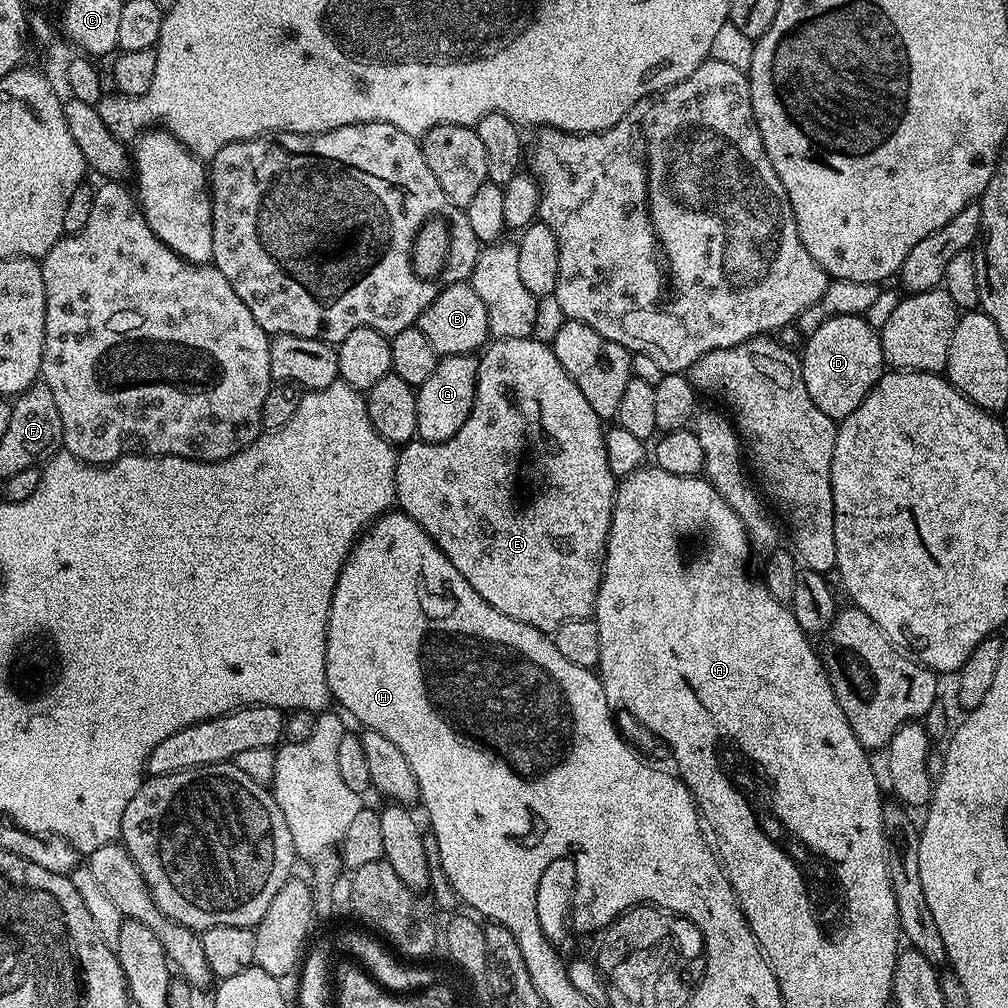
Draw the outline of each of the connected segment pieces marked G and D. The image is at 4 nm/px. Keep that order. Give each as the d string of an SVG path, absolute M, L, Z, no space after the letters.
M475 355L446 356L436 361L434 374L426 378L416 388L416 405L418 406L418 426L416 436L431 444L441 444L458 430L462 430L462 422L470 418L470 410L474 406L476 397L476 375L478 374L478 360Z
M842 314L829 316L818 330L807 333L805 340L808 341L800 356L800 365L810 398L822 414L837 422L845 420L858 410L866 394L870 394L886 371L879 331L869 326L863 316Z

